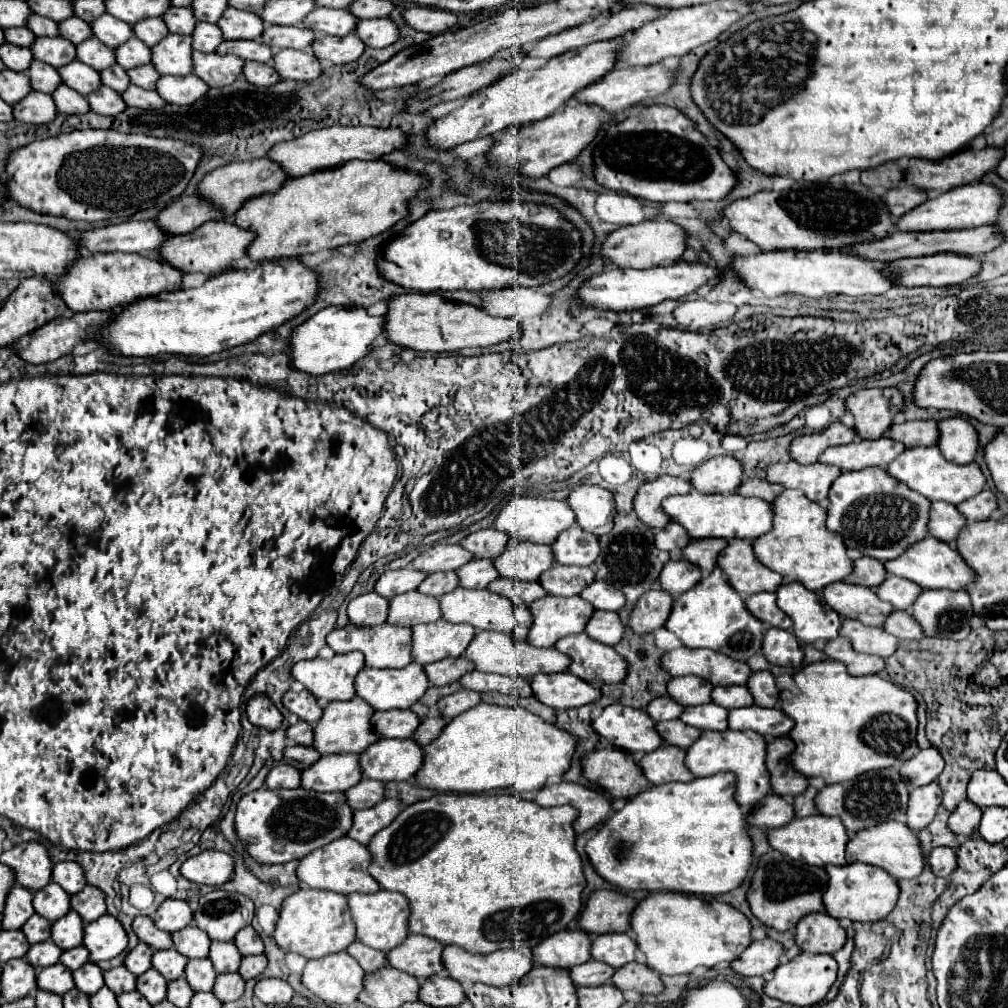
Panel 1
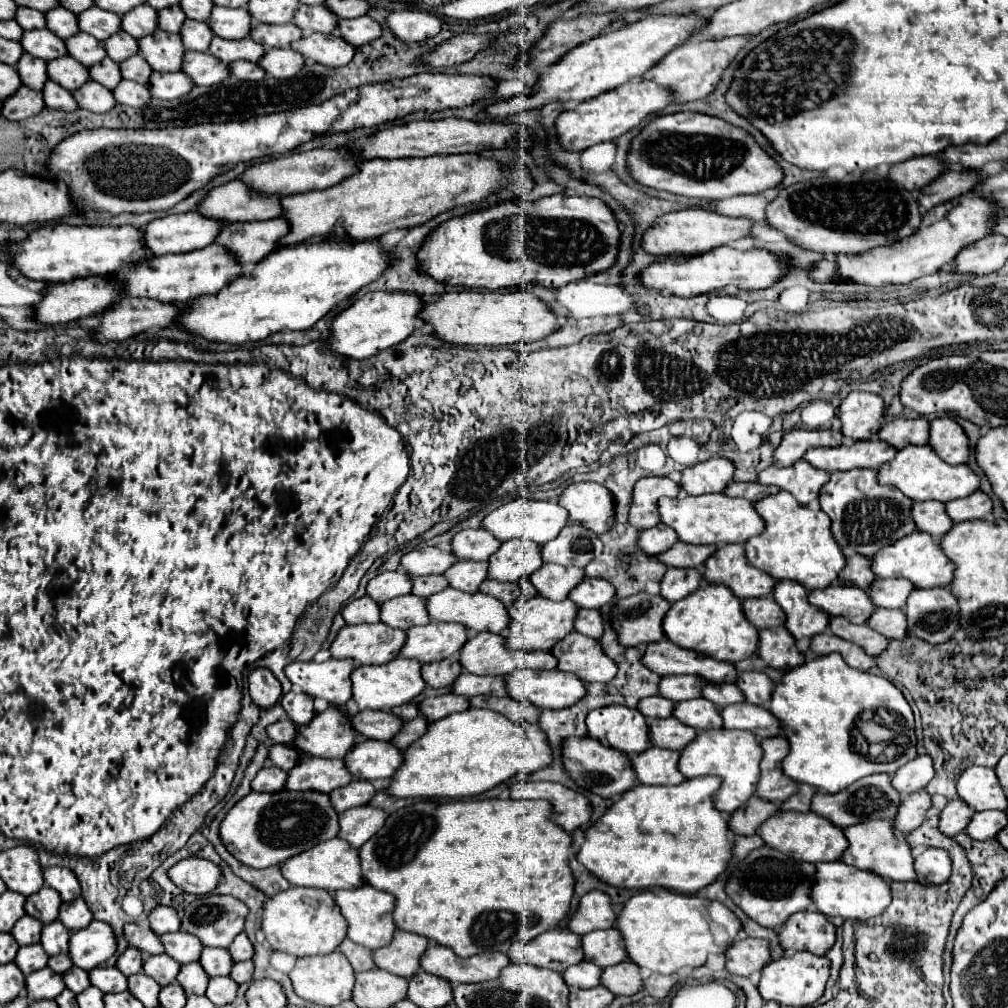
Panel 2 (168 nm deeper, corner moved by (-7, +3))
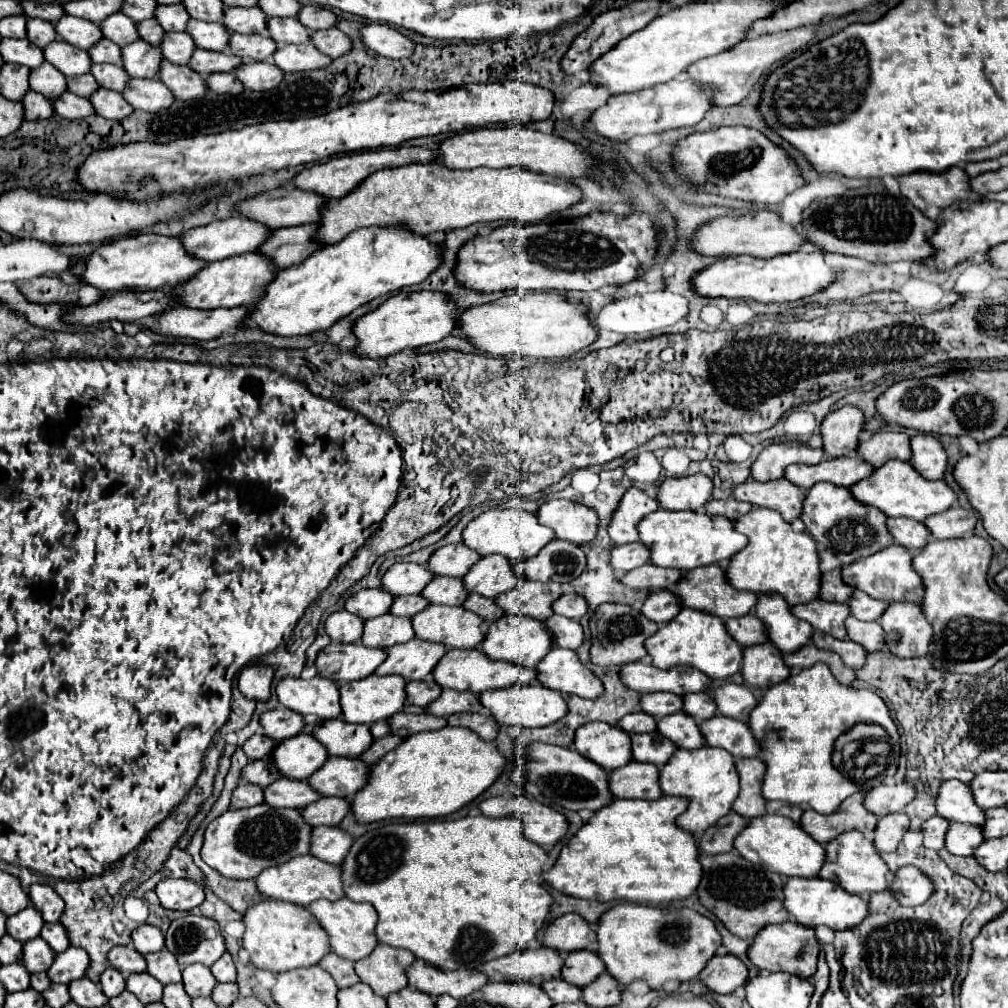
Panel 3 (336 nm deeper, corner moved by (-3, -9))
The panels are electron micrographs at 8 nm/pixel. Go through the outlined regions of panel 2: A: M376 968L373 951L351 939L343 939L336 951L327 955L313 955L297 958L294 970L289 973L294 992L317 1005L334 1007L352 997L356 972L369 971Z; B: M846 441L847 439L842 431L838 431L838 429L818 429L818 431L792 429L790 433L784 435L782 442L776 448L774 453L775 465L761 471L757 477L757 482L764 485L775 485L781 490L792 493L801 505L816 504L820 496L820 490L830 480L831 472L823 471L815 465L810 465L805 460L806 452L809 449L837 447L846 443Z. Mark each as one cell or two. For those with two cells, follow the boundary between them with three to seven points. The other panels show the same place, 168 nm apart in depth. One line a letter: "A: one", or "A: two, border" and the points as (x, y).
A: two, border (336, 950), (339, 950), (345, 956), (355, 972)
B: two, border (804, 458), (785, 466), (775, 464)

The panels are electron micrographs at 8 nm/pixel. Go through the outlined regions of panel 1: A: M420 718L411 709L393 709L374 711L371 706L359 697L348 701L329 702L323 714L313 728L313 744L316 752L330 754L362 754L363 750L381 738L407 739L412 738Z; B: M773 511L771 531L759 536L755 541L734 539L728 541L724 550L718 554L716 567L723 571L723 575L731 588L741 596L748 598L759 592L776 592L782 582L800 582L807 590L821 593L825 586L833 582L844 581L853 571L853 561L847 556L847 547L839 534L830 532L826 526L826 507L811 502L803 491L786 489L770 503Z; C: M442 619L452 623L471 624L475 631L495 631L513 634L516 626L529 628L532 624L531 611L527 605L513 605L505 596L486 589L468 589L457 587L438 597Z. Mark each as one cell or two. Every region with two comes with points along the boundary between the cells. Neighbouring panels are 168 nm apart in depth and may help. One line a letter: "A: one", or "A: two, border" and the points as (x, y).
A: two, border (374, 711), (369, 719), (372, 729), (379, 739)
B: two, border (752, 541), (751, 545), (754, 556), (784, 580)
C: one

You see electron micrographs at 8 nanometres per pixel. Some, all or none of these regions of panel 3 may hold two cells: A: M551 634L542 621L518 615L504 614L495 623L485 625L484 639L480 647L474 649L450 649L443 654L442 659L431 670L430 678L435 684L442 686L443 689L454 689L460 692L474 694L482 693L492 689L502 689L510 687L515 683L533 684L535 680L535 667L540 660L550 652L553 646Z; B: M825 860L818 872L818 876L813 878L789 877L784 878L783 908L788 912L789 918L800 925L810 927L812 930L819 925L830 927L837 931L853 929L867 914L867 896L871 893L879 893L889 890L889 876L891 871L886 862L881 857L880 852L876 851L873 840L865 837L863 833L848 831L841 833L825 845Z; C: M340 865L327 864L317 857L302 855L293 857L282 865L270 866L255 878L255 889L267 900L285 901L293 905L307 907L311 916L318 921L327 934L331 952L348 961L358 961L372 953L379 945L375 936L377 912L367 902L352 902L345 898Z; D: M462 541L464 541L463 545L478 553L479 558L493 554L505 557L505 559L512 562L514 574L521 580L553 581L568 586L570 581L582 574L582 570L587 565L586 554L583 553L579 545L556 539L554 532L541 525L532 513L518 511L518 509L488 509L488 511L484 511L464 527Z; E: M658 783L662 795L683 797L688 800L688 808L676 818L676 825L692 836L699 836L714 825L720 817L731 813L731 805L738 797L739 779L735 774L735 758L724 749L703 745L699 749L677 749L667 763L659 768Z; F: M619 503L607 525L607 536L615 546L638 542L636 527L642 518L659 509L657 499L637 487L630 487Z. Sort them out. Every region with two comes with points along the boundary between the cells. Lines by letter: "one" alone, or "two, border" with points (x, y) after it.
A: two, border (480, 647), (487, 656), (494, 660), (504, 660), (534, 670)
B: two, border (816, 876), (831, 880), (847, 892), (857, 894), (865, 899)
C: two, border (344, 898), (342, 897), (337, 900), (320, 898), (306, 906)
D: two, border (554, 539), (548, 541), (532, 556), (518, 560), (513, 564)
E: one
F: one

